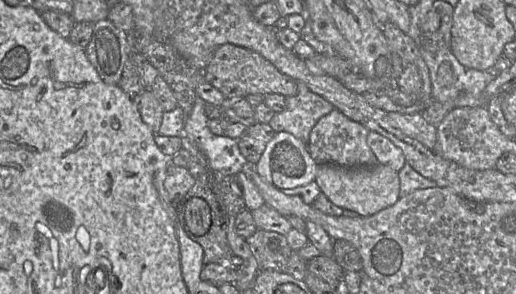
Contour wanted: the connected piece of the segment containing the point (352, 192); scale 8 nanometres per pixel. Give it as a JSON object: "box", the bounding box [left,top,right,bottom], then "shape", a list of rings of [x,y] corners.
{"box":[315,163,400,216],"shape":[[[381,163],[356,167],[337,164],[318,164],[315,177],[321,192],[335,205],[370,216],[396,203],[400,198],[399,173]]]}

